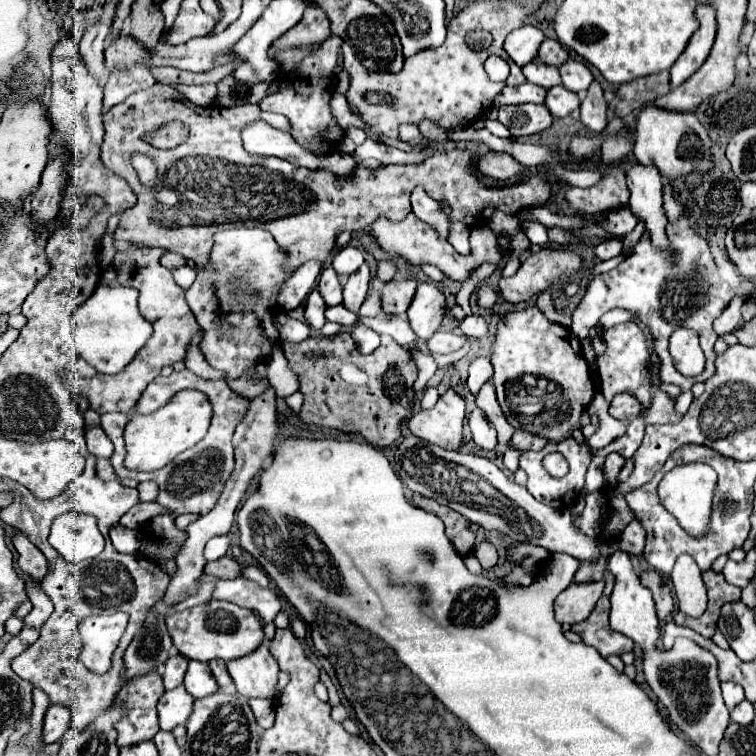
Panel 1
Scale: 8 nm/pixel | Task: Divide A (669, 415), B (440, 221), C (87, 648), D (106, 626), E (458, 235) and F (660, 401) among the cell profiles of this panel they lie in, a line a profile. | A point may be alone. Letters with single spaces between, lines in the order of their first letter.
A F
B
C D
E

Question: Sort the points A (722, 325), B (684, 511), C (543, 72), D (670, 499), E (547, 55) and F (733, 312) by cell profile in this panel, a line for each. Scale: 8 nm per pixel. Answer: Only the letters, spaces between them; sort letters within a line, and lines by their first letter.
A F
B D
C
E

